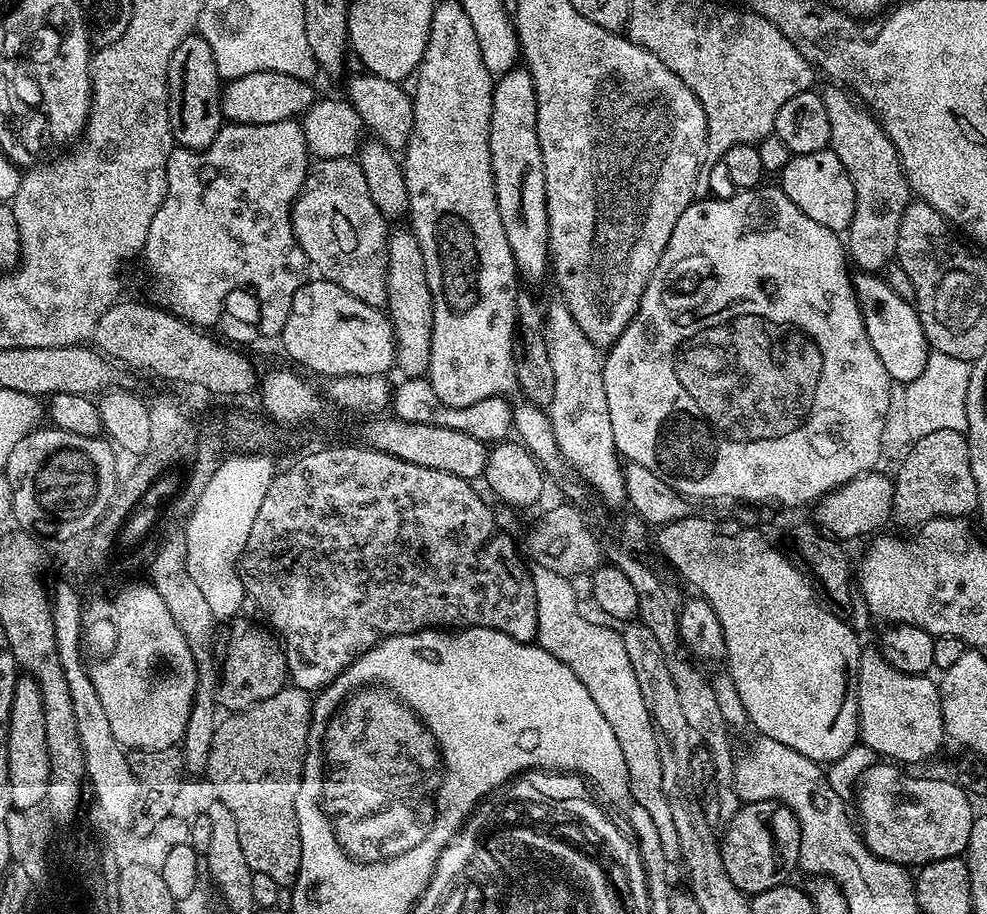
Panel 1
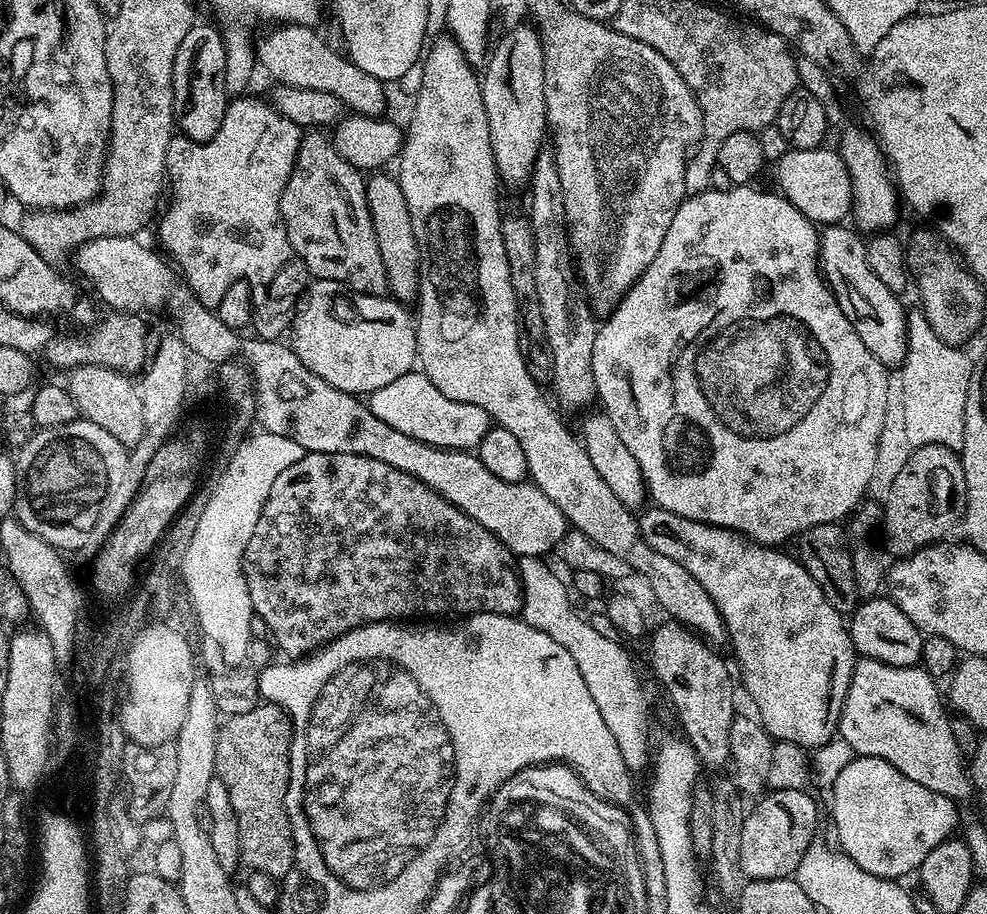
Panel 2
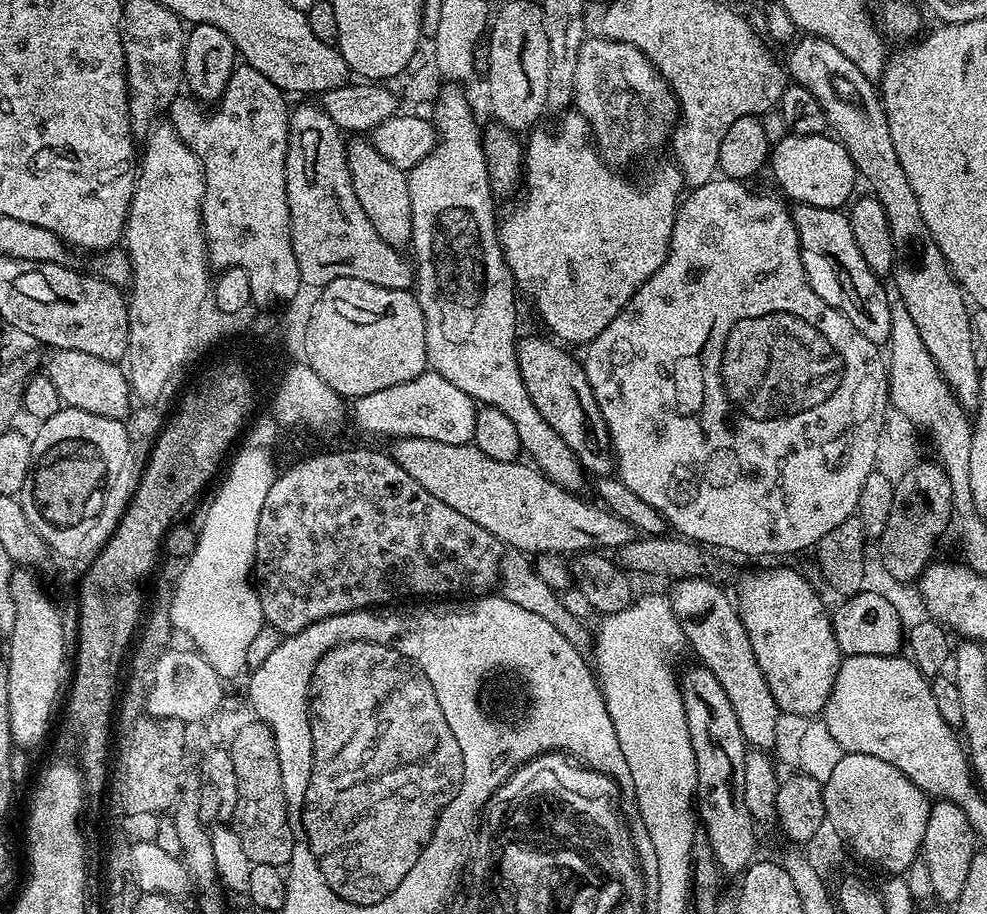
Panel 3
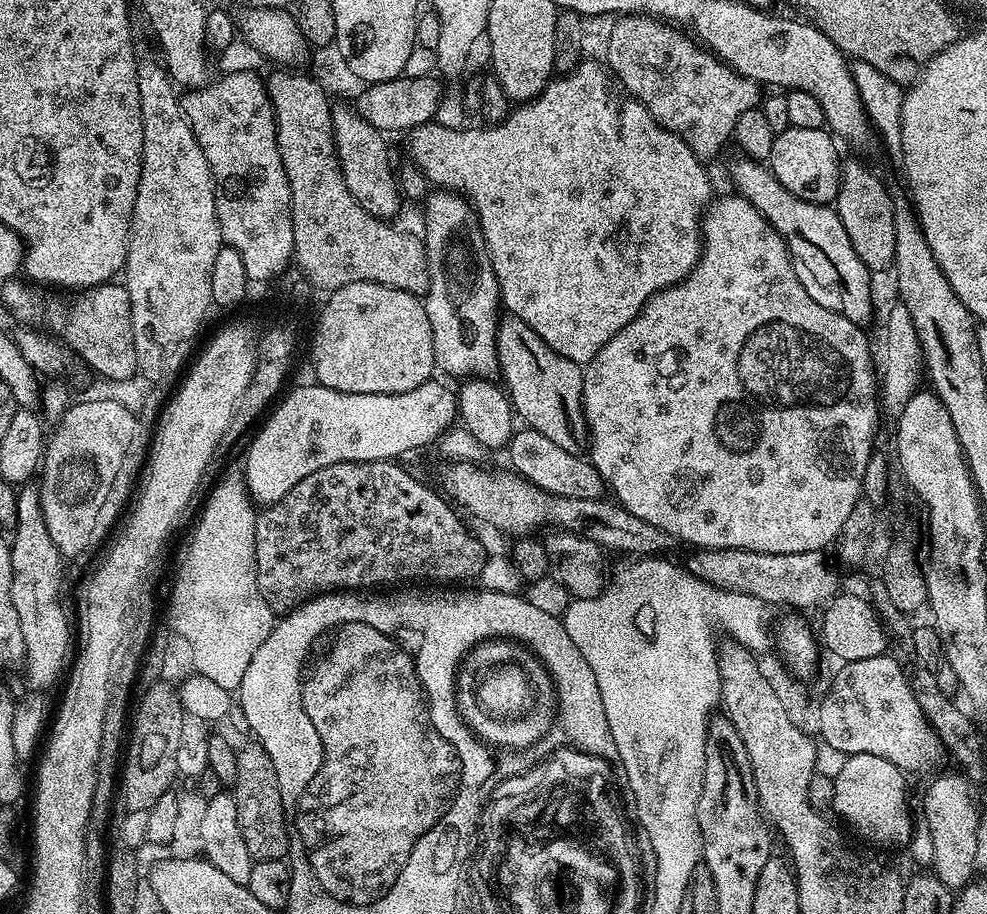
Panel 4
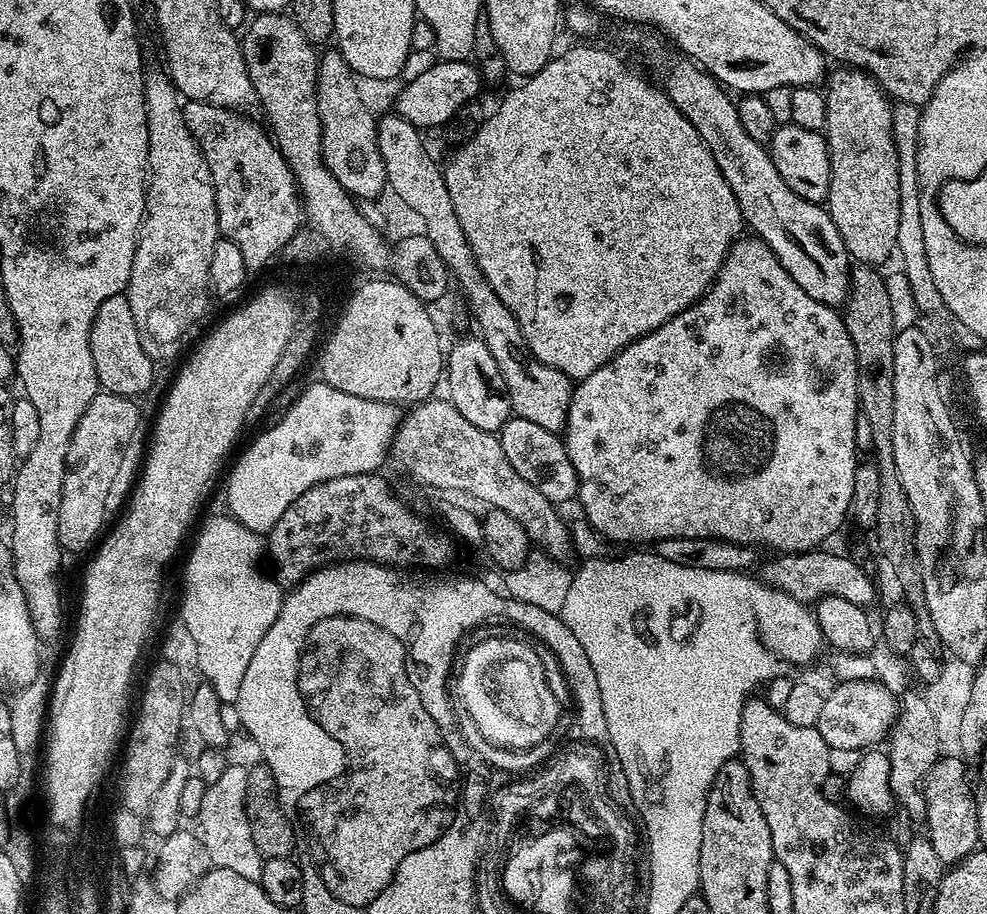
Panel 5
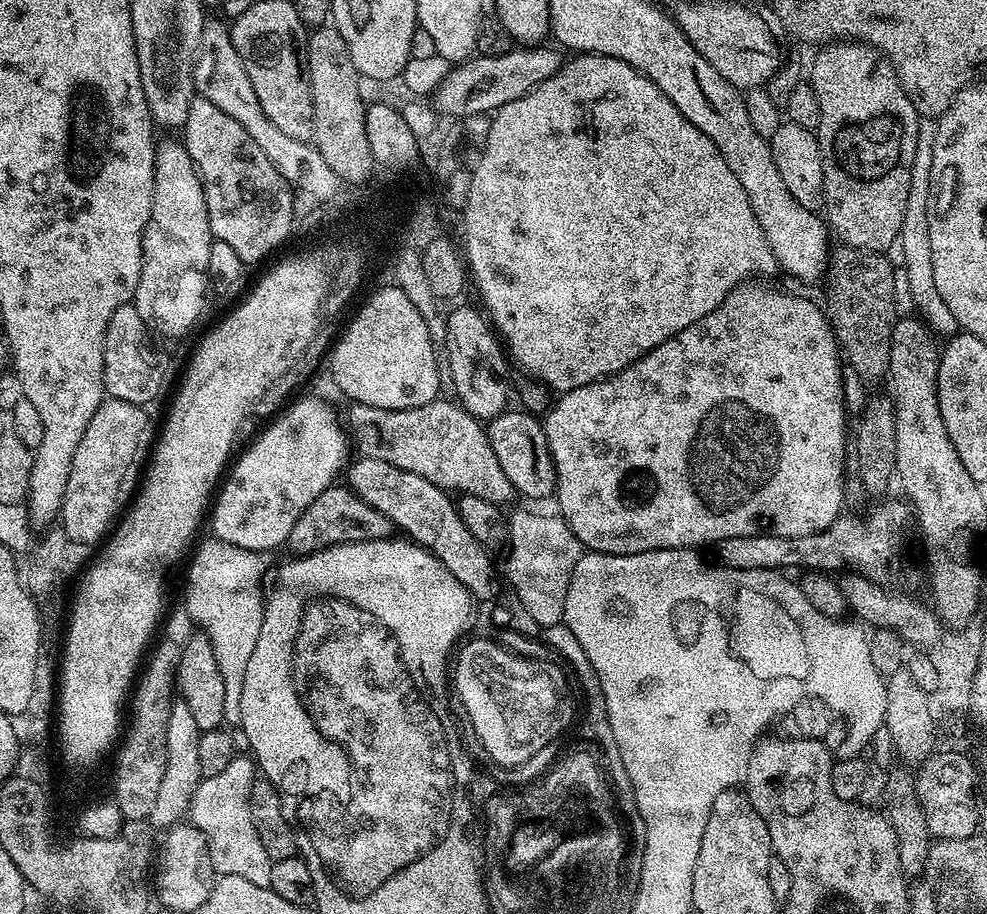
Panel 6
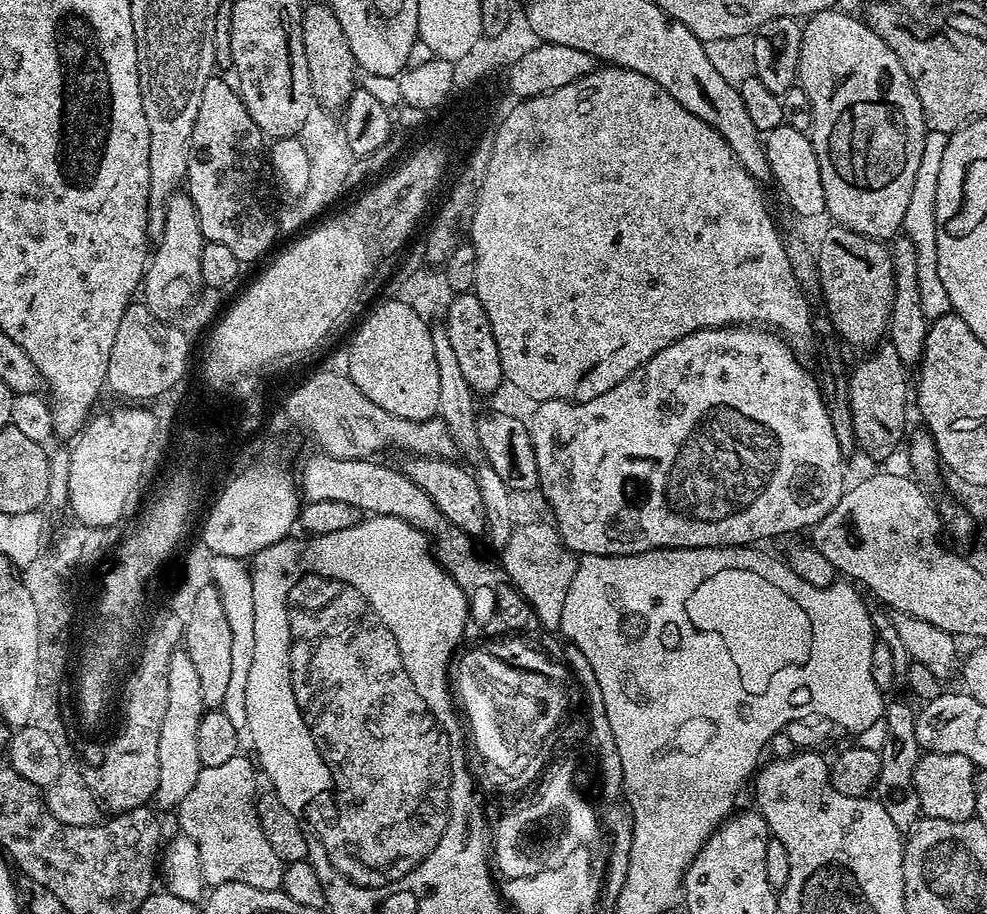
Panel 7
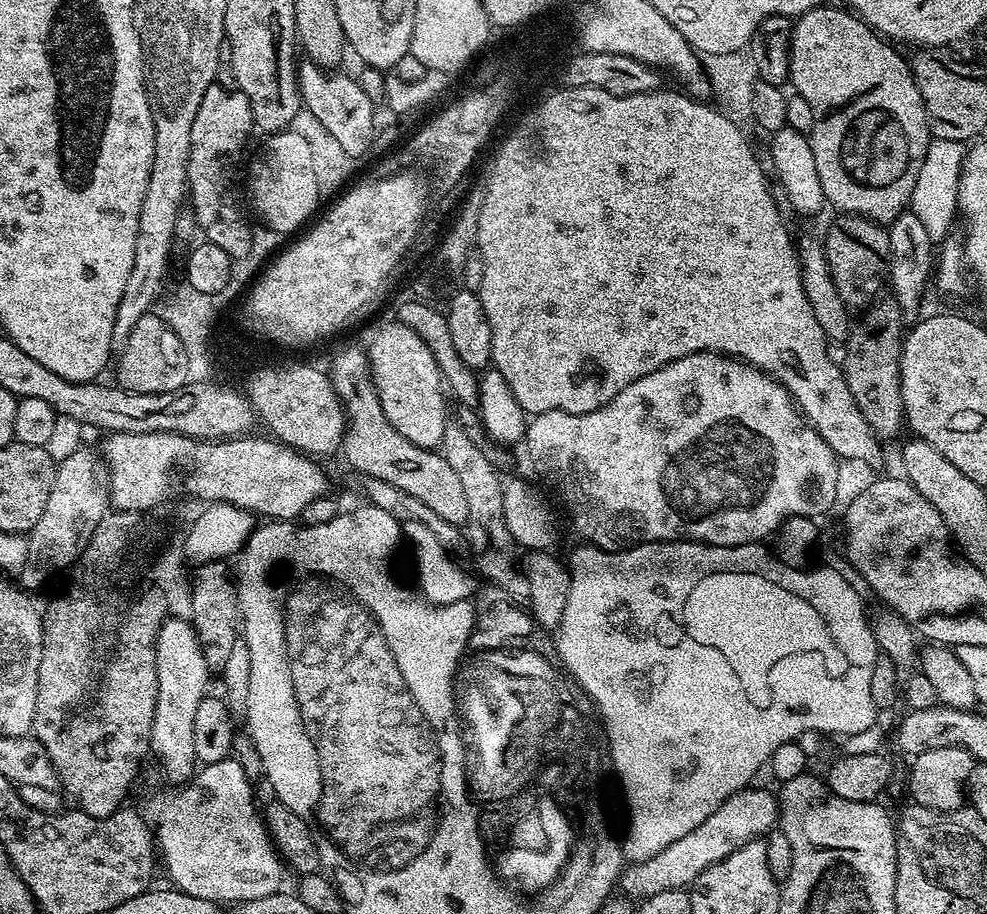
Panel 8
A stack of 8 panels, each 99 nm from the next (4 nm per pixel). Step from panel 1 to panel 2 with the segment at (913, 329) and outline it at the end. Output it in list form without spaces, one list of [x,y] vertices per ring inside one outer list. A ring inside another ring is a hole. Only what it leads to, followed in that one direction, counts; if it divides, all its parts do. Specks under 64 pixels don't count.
[[[843,223],[825,227],[820,232],[820,264],[834,298],[846,318],[858,330],[858,338],[866,350],[878,358],[885,368],[896,370],[907,358],[907,315],[900,305],[901,297],[879,280],[866,262],[868,249],[865,237],[855,227]]]

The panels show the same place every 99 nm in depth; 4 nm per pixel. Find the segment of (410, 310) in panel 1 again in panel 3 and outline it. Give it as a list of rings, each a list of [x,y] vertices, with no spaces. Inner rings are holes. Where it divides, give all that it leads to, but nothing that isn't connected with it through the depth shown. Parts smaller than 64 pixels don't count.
[[[352,138],[347,141],[346,147],[354,194],[358,194],[358,202],[362,202],[366,218],[370,218],[370,226],[374,226],[378,234],[382,234],[382,242],[386,242],[391,248],[407,249],[412,243],[412,211],[407,171],[382,158],[371,139]]]

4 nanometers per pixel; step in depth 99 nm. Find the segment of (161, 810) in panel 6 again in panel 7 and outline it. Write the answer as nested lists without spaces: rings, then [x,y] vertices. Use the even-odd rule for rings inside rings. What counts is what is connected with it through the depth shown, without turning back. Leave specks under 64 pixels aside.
[[[178,650],[170,659],[170,706],[166,706],[166,718],[162,718],[162,734],[158,738],[158,790],[155,803],[178,806],[186,794],[198,782],[201,765],[198,756],[198,728],[205,714],[202,702],[202,686],[198,682],[198,670],[190,662],[188,653]]]

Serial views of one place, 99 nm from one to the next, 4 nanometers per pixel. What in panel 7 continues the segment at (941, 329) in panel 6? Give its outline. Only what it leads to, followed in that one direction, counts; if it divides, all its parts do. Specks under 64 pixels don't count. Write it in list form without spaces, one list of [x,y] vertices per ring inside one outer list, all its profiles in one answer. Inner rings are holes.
[[[928,132],[924,137],[922,158],[918,161],[918,178],[914,178],[914,191],[910,193],[910,206],[906,206],[903,235],[914,246],[918,262],[918,290],[922,294],[922,310],[931,322],[952,312],[950,294],[938,278],[938,228],[936,227],[936,195],[938,174],[942,174],[942,154],[946,154],[949,133]]]

